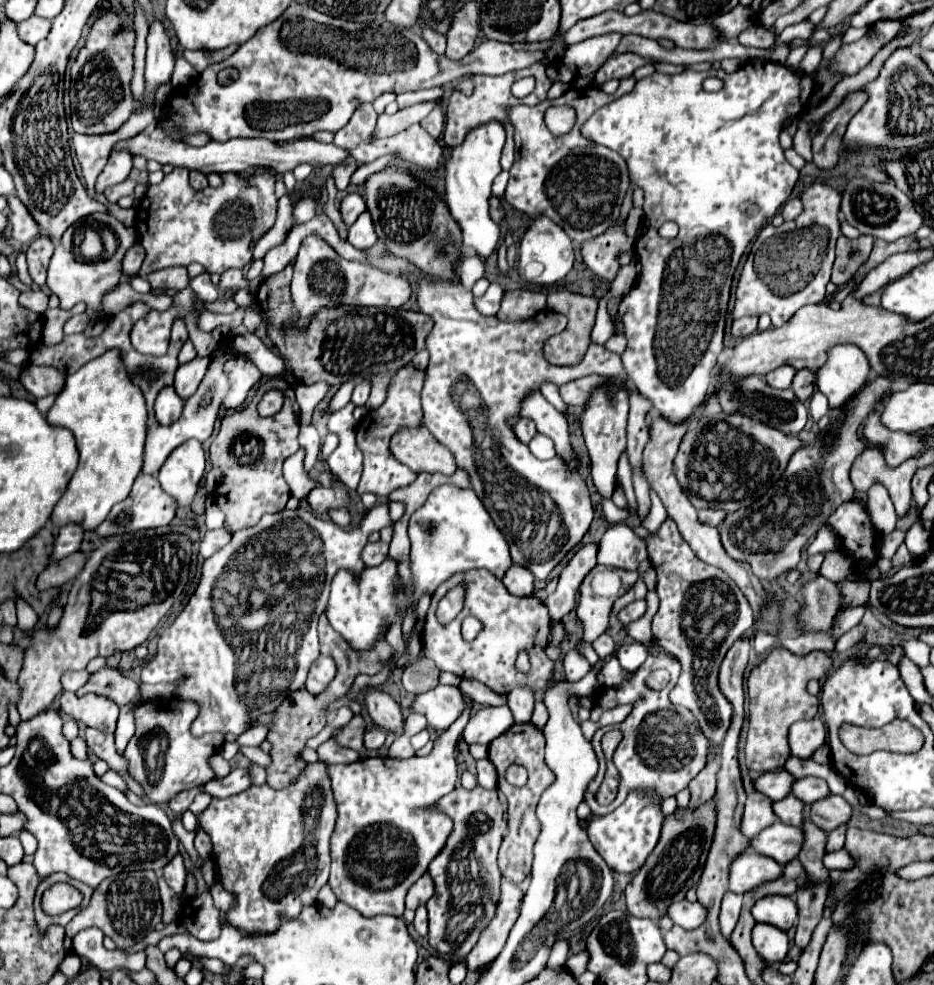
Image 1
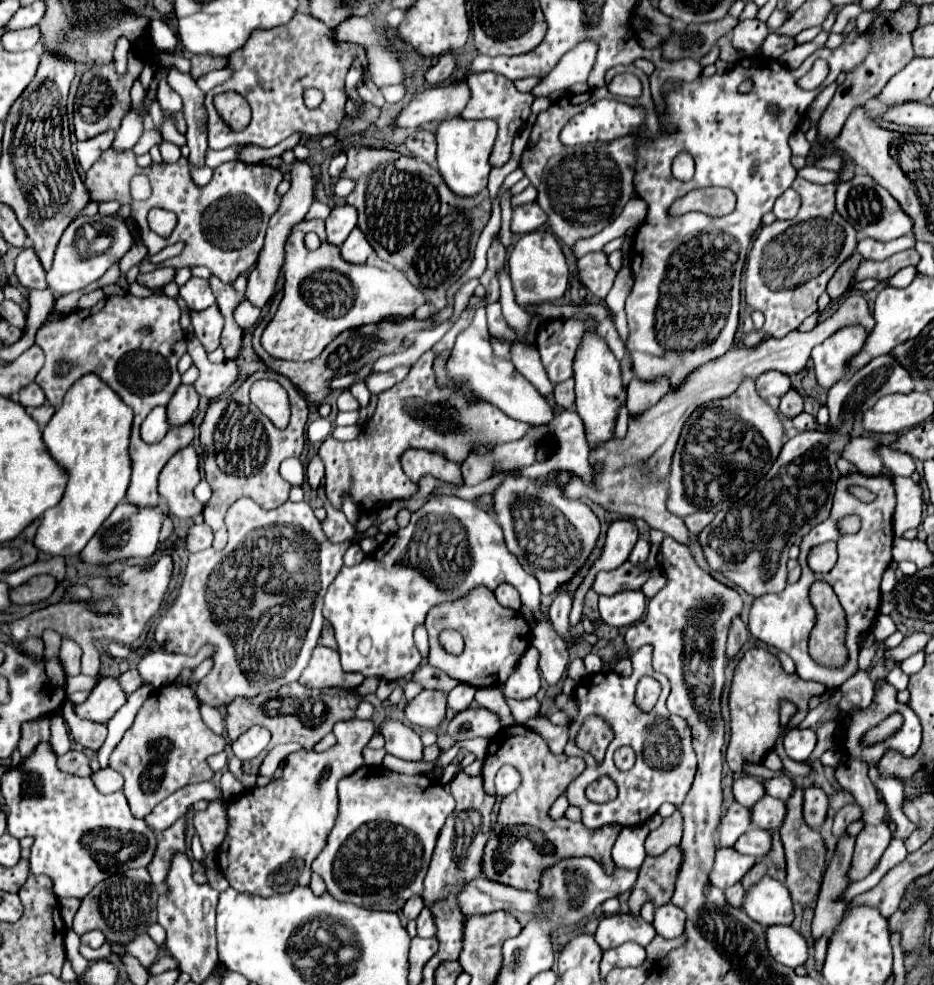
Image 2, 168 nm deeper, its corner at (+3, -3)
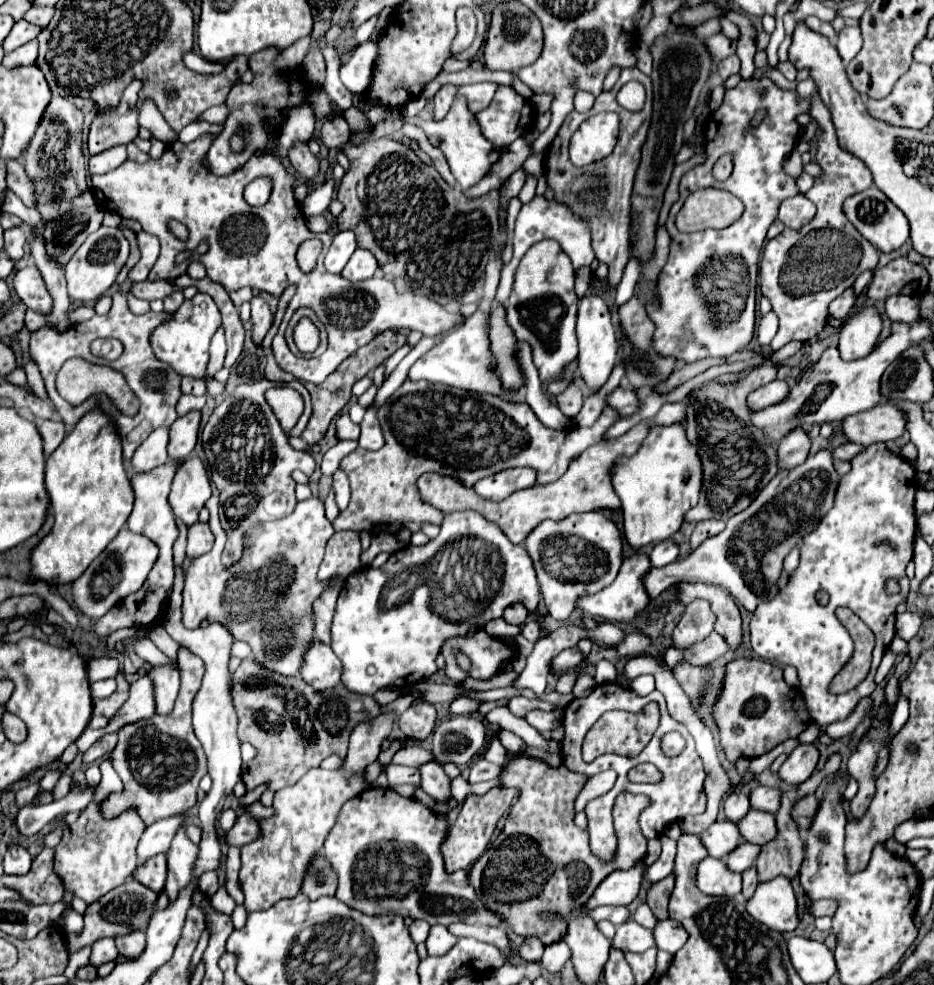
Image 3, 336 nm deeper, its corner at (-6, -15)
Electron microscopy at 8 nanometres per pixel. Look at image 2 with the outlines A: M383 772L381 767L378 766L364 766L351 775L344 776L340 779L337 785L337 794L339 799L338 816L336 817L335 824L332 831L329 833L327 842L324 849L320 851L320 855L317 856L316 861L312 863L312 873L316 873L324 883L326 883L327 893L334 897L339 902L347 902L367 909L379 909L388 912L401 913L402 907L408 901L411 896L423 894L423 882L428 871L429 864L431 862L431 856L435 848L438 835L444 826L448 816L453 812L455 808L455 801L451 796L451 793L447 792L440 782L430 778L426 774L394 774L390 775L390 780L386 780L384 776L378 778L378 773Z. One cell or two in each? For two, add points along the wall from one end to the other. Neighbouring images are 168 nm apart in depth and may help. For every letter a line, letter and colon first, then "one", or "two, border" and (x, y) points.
A: one

